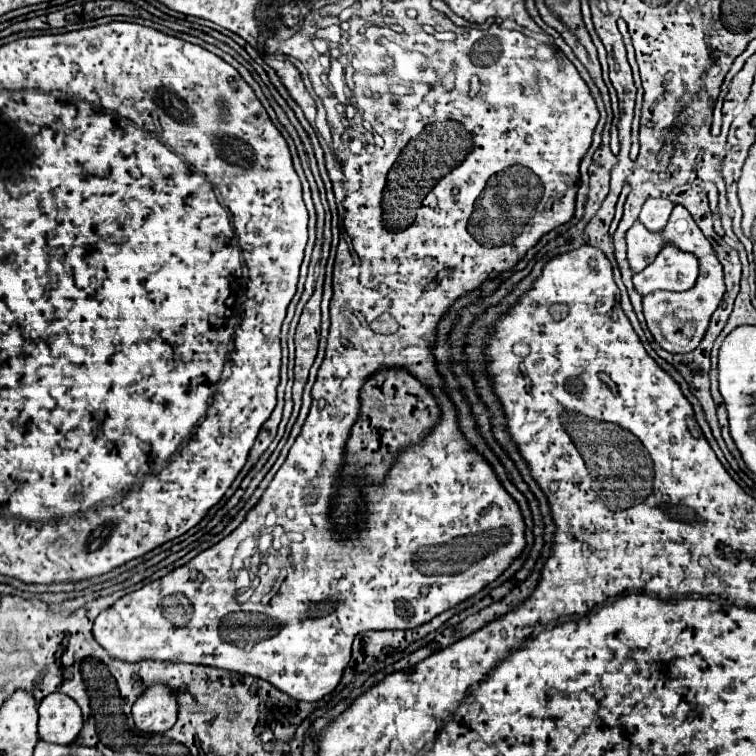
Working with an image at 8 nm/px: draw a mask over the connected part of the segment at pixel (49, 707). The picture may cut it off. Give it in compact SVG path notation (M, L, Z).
M51 693L39 703L39 737L47 743L69 745L83 725L79 705L65 693Z

